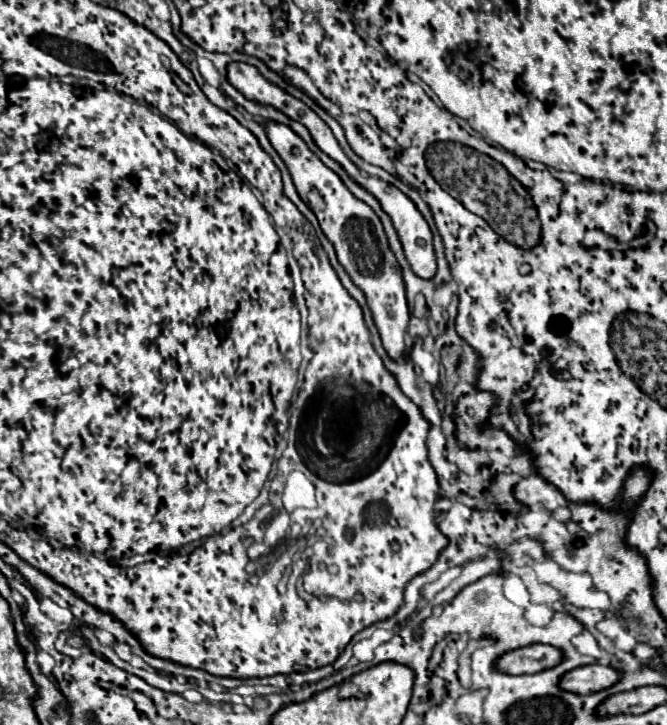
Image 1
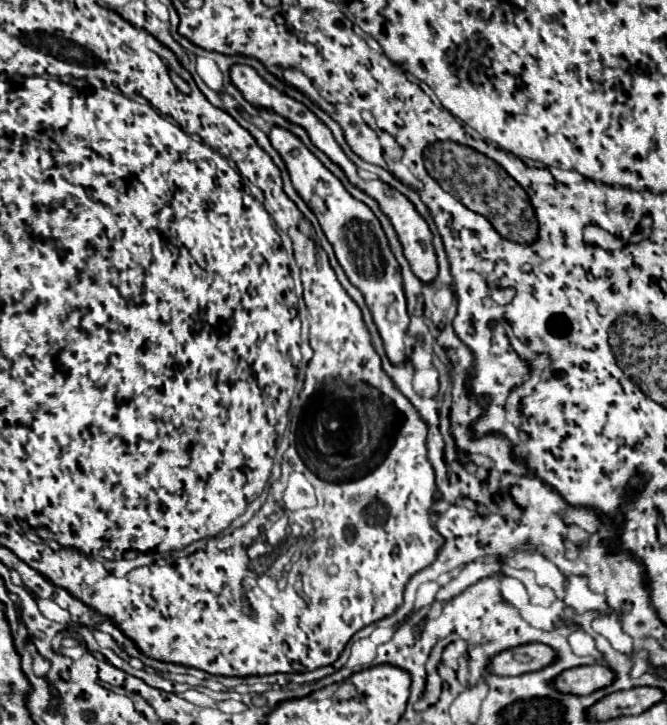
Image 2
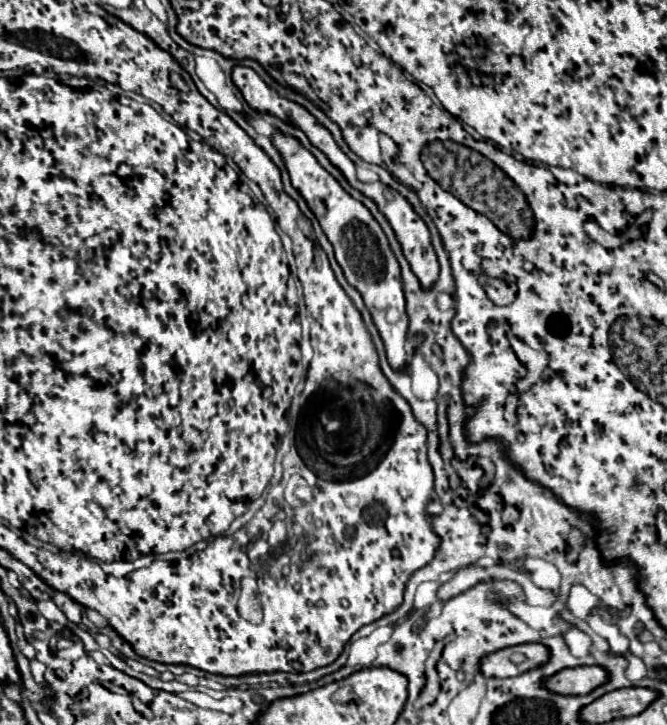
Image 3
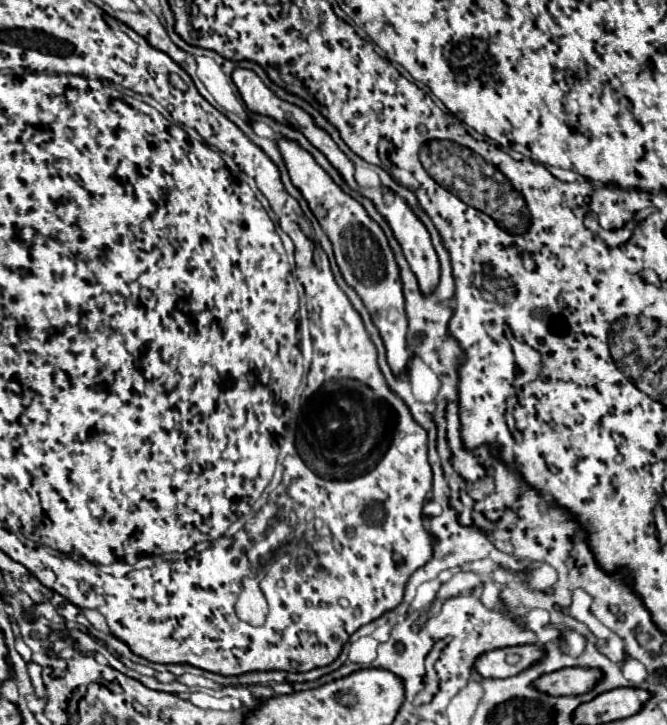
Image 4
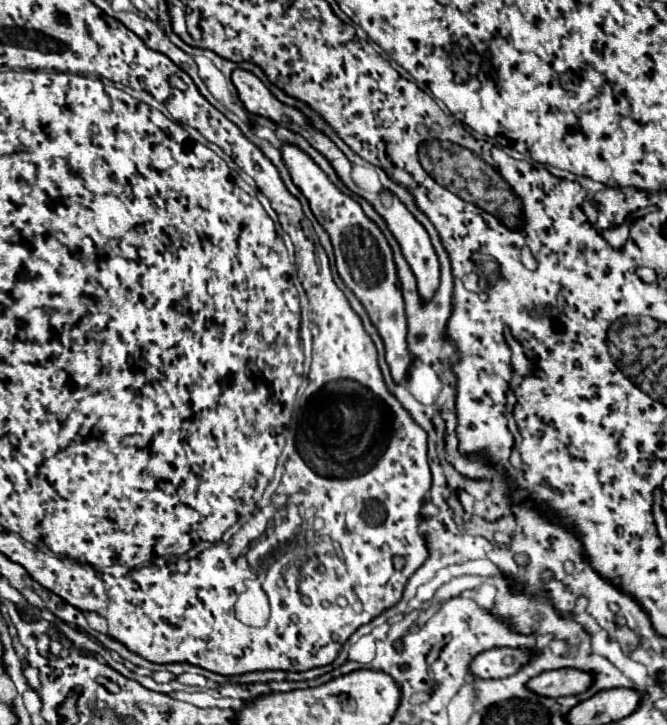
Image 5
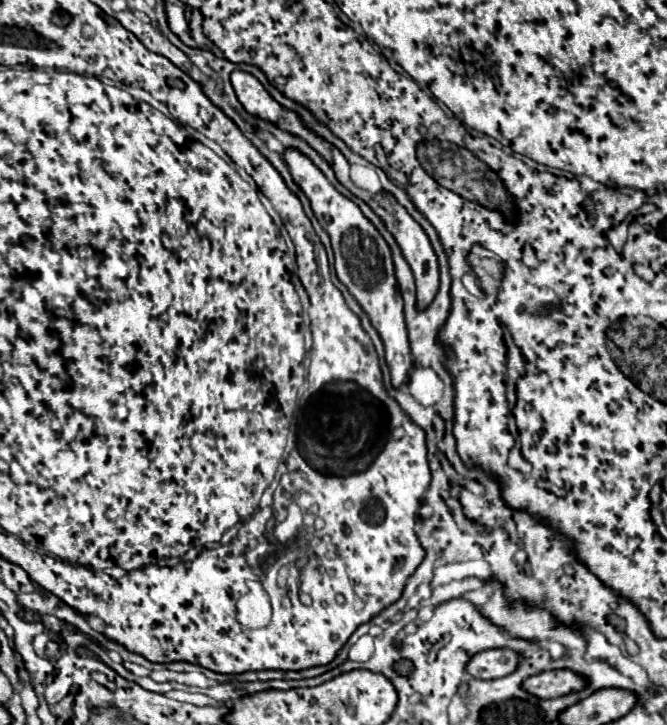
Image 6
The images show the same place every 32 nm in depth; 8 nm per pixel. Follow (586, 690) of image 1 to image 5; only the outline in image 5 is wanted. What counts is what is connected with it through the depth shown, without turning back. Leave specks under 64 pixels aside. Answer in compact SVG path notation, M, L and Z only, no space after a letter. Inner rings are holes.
M560 668L552 672L542 672L540 676L532 678L528 682L528 688L534 690L540 696L570 696L570 694L582 694L586 692L594 682L592 672L576 670L576 668Z

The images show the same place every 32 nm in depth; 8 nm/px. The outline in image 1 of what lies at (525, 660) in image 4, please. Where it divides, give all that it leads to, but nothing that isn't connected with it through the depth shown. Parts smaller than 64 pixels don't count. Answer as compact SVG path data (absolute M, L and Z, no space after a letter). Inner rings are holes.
M532 644L504 654L498 668L506 674L536 674L550 670L562 662L562 650L548 644Z

